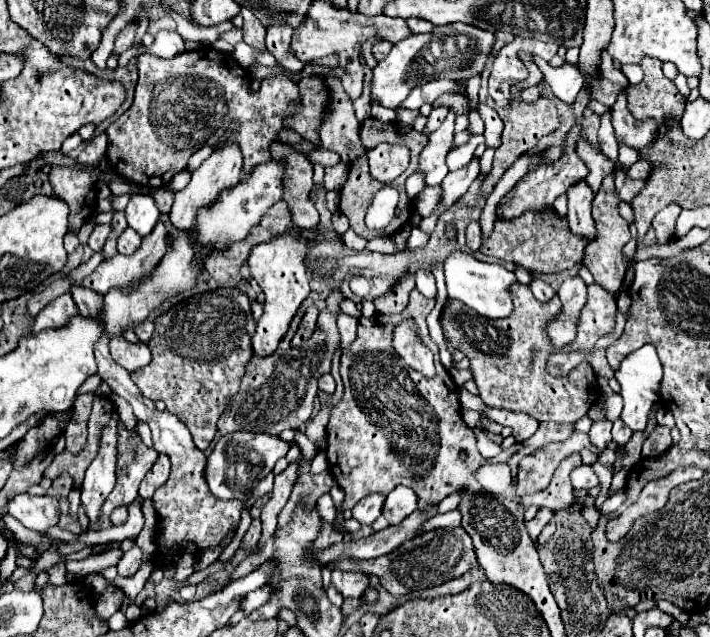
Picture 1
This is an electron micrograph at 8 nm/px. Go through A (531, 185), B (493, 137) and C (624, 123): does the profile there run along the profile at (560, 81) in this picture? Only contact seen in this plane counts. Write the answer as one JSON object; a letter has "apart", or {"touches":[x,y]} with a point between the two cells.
{"A":{"touches":[576,97]},"B":"apart","C":"apart"}

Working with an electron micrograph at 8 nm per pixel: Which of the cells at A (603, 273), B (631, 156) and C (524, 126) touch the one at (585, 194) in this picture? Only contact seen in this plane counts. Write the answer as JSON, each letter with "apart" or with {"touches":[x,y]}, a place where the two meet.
{"A":{"touches":[594,220]},"B":"apart","C":"apart"}

